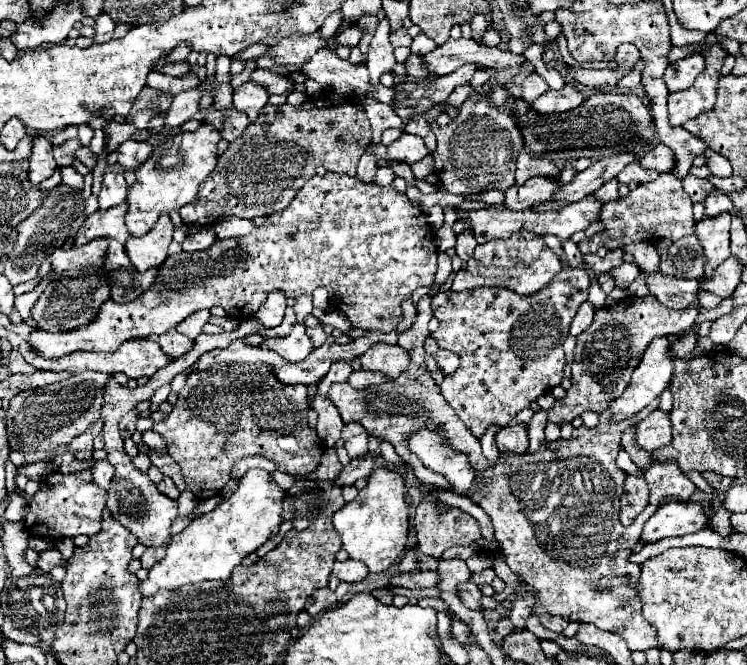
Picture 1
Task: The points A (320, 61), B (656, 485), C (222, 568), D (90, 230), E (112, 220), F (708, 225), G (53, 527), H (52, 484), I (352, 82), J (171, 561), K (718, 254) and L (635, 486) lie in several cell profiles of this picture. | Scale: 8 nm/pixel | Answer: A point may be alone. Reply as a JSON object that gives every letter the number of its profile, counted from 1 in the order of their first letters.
{"A":1,"B":2,"C":3,"D":4,"E":4,"F":5,"G":6,"H":6,"I":1,"J":3,"K":5,"L":7}

